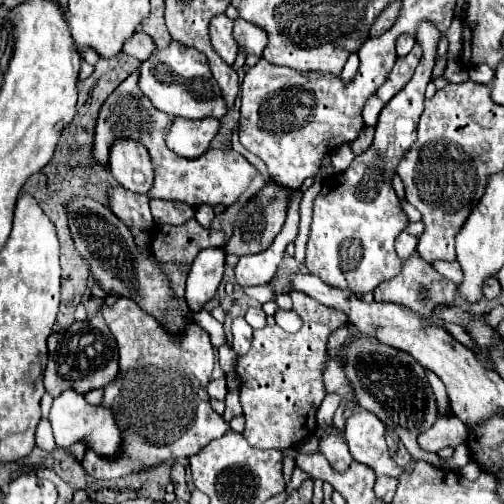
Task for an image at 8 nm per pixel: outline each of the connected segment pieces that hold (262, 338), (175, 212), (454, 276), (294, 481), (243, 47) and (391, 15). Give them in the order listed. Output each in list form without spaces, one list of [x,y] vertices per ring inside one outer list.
[[[292,291],[290,295],[292,295],[292,305],[294,305],[292,309],[302,319],[300,331],[286,333],[284,329],[270,327],[270,325],[266,325],[264,329],[256,329],[250,351],[244,357],[238,357],[238,363],[236,363],[236,373],[240,375],[240,381],[242,381],[240,403],[242,403],[244,417],[246,417],[244,437],[256,449],[294,447],[316,431],[316,411],[326,395],[324,383],[322,383],[322,363],[326,359],[326,341],[332,331],[340,327],[350,327],[346,313],[328,309],[326,305],[312,301],[312,297],[300,291]]]
[[[150,201],[150,211],[154,215],[156,223],[184,223],[186,219],[194,217],[194,209],[190,205],[184,205],[184,201]]]
[[[435,261],[432,263],[432,266],[440,275],[448,277],[450,281],[454,281],[456,285],[460,285],[460,281],[464,279],[464,275],[460,273],[460,265],[457,261],[454,262],[445,262],[445,261]]]
[[[294,467],[294,471],[292,471],[292,479],[286,483],[286,495],[290,495],[290,493],[292,493],[292,489],[296,489],[304,479],[310,479],[310,475],[308,475],[308,473],[304,473],[302,469]]]
[[[234,21],[234,37],[238,43],[238,51],[244,51],[248,55],[262,57],[262,51],[266,47],[266,33],[264,29],[248,23],[248,21]]]
[[[394,1],[392,5],[388,5],[388,9],[384,9],[378,19],[372,23],[372,29],[370,29],[370,37],[378,37],[380,33],[388,31],[392,25],[394,25],[394,19],[398,15],[398,9],[400,9],[400,1]]]

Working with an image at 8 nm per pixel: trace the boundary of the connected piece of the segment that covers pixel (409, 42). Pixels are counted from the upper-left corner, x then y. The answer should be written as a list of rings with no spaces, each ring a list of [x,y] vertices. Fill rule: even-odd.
[[[400,35],[398,37],[398,41],[396,41],[396,53],[398,53],[398,57],[404,57],[406,53],[410,53],[412,51],[412,47],[414,47],[414,37],[412,35]]]

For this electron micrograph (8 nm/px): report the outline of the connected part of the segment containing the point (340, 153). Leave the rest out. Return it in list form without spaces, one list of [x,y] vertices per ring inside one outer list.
[[[342,145],[336,153],[330,155],[330,159],[332,159],[332,165],[334,165],[334,175],[338,175],[338,173],[344,173],[348,169],[348,165],[354,159],[354,155],[352,155],[348,145]]]

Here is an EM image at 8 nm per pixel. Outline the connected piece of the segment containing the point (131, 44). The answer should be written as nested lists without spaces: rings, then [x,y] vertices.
[[[138,29],[138,31],[124,43],[122,51],[124,51],[126,55],[132,55],[132,57],[140,59],[140,61],[146,61],[146,59],[152,55],[154,45],[152,45],[152,39]]]

